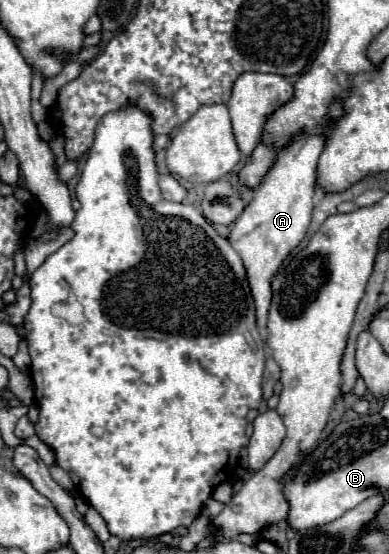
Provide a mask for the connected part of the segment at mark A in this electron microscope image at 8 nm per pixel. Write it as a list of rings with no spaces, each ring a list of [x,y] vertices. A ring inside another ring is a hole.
[[[297,135],[287,149],[279,151],[271,171],[255,189],[253,201],[245,207],[245,211],[235,221],[229,233],[229,243],[243,259],[247,271],[247,281],[255,301],[255,315],[259,329],[267,325],[267,313],[273,297],[271,279],[275,277],[283,259],[303,241],[307,233],[317,179],[315,167],[319,153],[323,151],[323,145],[325,145],[323,135]]]

